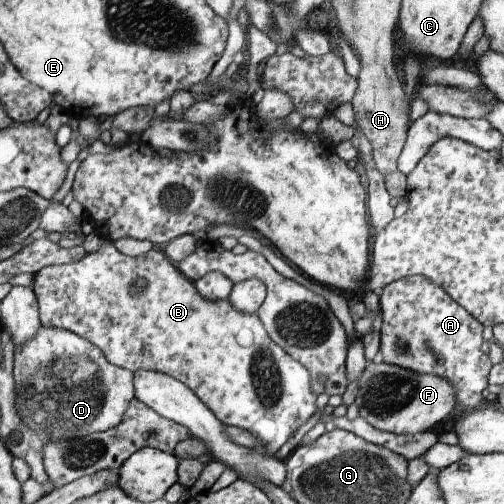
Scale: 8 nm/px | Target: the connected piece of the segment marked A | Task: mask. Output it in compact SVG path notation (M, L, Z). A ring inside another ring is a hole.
M410 275L390 285L386 285L379 296L380 311L383 323L381 325L381 347L384 363L406 367L419 373L434 373L446 377L456 388L460 408L478 408L482 402L482 392L488 386L488 374L492 361L488 354L482 352L482 330L484 326L441 286L433 283L422 275Z

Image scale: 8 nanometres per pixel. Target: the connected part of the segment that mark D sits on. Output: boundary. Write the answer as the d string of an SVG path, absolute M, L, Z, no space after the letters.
M41 325L40 330L13 353L15 407L18 416L45 443L58 443L68 438L79 439L87 434L113 429L121 424L129 402L134 398L132 372L118 368L94 343L60 327Z

